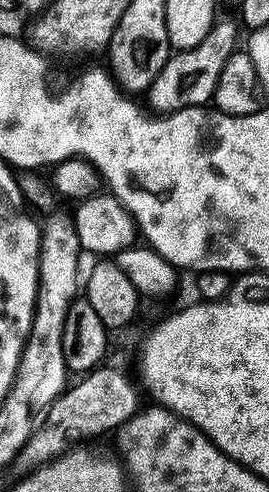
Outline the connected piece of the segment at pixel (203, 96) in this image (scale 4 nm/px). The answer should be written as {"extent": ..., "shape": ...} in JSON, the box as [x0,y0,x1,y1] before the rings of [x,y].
{"extent":[145,21,240,116],"shape":[[[216,21],[211,31],[197,44],[188,50],[172,53],[167,59],[165,68],[157,72],[153,84],[145,92],[145,99],[152,106],[154,113],[159,116],[176,114],[190,106],[206,107],[215,97],[217,76],[221,76],[221,68],[225,68],[225,60],[236,53],[235,37],[238,36],[240,27],[231,22]]]}

